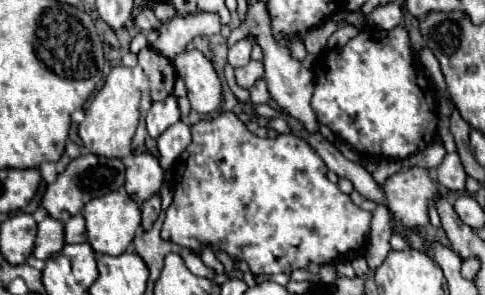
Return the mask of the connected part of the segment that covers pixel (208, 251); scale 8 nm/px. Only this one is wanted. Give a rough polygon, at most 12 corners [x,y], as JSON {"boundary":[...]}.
{"boundary":[[211,248],[202,250],[201,259],[217,274],[224,273],[223,264]]}

